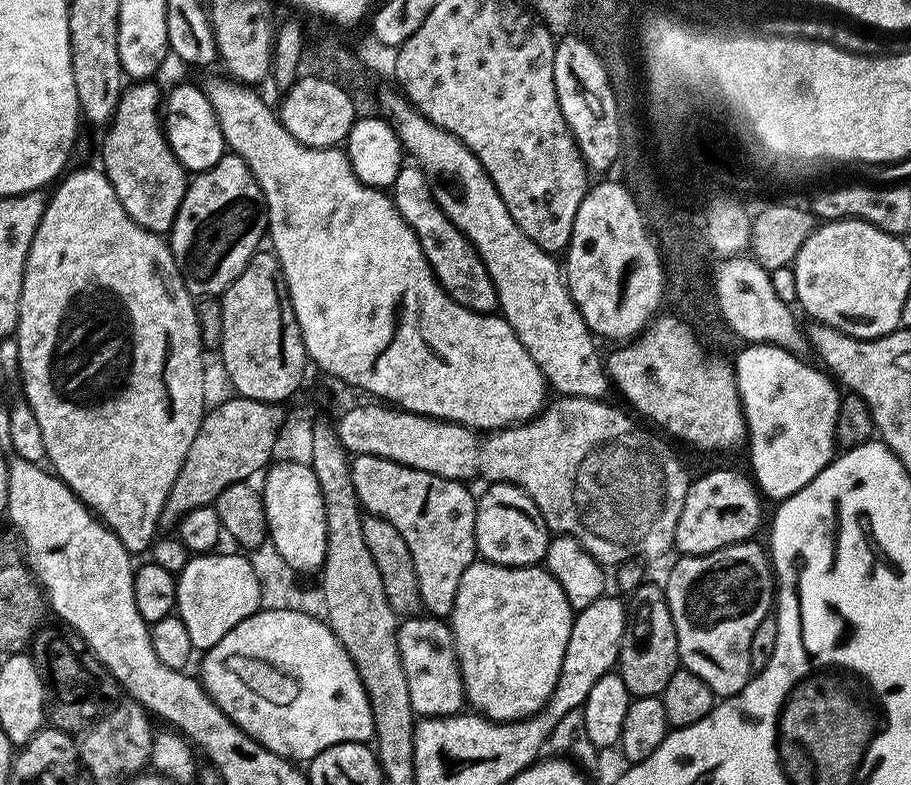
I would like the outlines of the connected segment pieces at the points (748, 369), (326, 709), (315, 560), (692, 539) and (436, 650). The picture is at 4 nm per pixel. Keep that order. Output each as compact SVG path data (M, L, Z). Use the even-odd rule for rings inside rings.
M749 343L742 348L736 364L734 360L734 383L744 409L746 448L752 451L751 475L765 497L773 496L773 501L779 502L805 488L834 458L836 419L842 396L836 393L837 385L818 369L811 368L807 359L774 344Z
M313 616L302 620L304 622L300 624L308 628L310 638L306 634L300 636L296 632L296 648L288 650L288 656L296 660L296 666L304 664L308 690L304 692L304 696L300 696L300 700L296 700L288 708L282 708L282 714L274 714L272 710L258 710L250 698L240 696L240 690L236 686L206 686L206 691L216 701L216 705L246 735L253 736L257 743L266 746L271 752L279 752L281 756L307 762L335 744L362 744L371 741L376 730L372 702L350 654L324 620L316 620ZM314 638L316 652L310 652L314 650Z
M289 460L279 461L275 461L265 471L264 488L261 487L260 490L269 541L286 564L298 574L317 573L325 562L328 530L319 482L311 465Z
M708 472L686 489L681 516L677 518L674 545L677 553L701 556L725 548L728 544L738 544L741 540L755 537L755 532L760 528L761 497L753 481L745 476L739 476L736 472Z
M420 614L405 619L399 625L396 638L413 713L420 718L457 715L463 709L460 707L465 707L466 693L451 627L443 619Z

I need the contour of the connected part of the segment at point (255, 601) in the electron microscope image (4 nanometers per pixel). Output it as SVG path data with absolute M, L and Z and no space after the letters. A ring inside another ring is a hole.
M196 554L192 561L175 577L175 611L190 634L193 649L212 648L238 622L261 611L260 587L252 569L252 561L244 556L216 556L217 554Z

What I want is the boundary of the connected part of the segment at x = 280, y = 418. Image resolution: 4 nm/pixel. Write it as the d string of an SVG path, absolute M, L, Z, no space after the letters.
M232 396L230 400L224 401L216 408L212 407L205 413L198 434L191 443L187 457L181 466L178 478L168 495L167 509L185 512L192 508L207 507L215 503L218 494L228 485L243 483L251 479L252 475L259 471L261 473L267 464L273 459L277 447L278 431L281 429L288 415L288 410L283 403L246 399L244 397Z

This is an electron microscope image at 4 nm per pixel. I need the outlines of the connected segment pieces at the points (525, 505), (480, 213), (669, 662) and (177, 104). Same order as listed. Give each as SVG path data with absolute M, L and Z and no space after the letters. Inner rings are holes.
M492 482L488 493L476 500L476 550L490 564L505 564L507 568L527 568L541 563L548 555L550 531L544 515L538 510L528 493L518 484Z
M411 102L408 137L402 144L405 149L412 144L410 148L416 148L414 152L420 152L420 156L424 156L441 177L453 176L459 183L464 200L448 200L448 204L456 208L456 216L460 216L460 231L476 247L480 261L490 274L499 311L522 346L526 346L547 383L555 391L557 388L561 397L581 396L587 400L607 397L604 395L610 389L610 381L605 372L605 361L601 354L596 353L594 333L568 292L561 265L560 268L556 265L557 257L542 250L542 246L538 246L538 242L531 240L522 226L514 222L506 202L502 202L502 194L498 194L475 154L445 128L426 119ZM470 188L480 188L480 196L466 194L465 190Z
M645 582L634 593L636 609L631 609L624 626L624 637L620 643L618 675L626 682L629 697L659 696L670 682L670 674L681 667L678 638L674 630L674 618L670 614L668 597L658 583Z
M180 84L169 96L167 93L166 107L162 112L162 127L164 135L168 137L168 144L176 155L176 161L189 173L205 172L226 154L224 135L203 87Z

